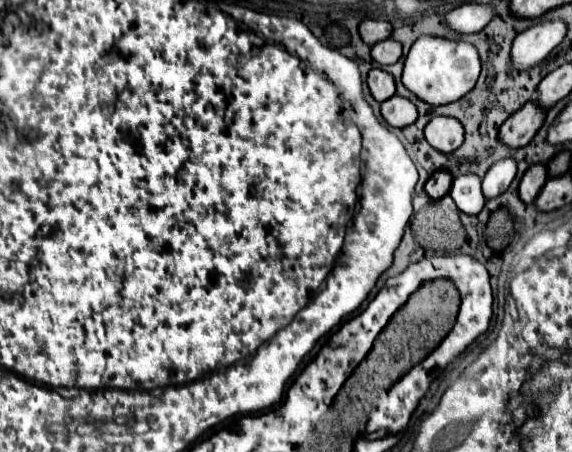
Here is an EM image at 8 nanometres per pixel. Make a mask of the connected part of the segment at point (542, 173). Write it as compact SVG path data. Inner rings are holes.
M531 166L531 168L525 172L525 176L521 178L519 198L521 198L525 204L533 204L545 182L547 182L547 170L545 170L545 166Z

